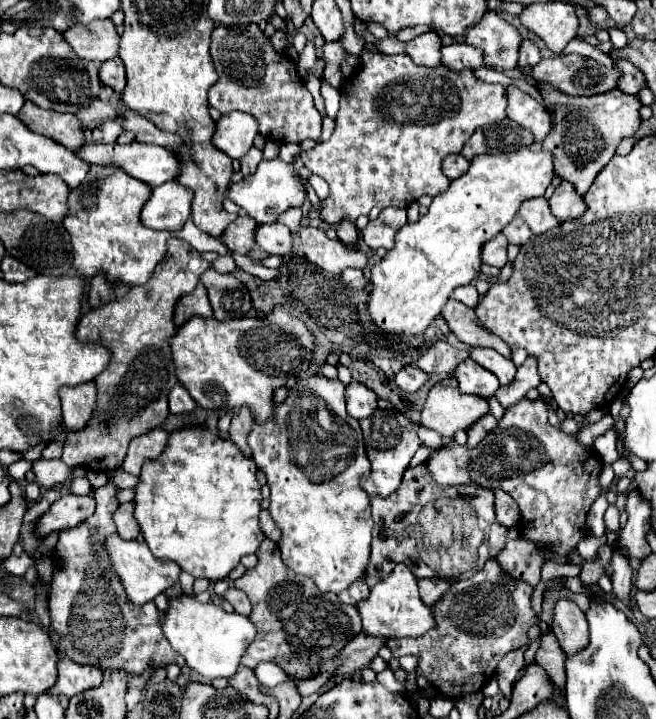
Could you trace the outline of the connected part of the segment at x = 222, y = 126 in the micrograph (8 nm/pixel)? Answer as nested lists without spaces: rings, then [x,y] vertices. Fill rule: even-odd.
[[[231,112],[221,116],[213,136],[213,144],[231,158],[243,158],[259,134],[259,124],[247,112]]]

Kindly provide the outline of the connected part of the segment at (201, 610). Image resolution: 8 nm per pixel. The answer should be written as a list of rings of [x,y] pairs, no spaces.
[[[191,596],[171,600],[171,608],[165,612],[161,626],[169,644],[187,660],[187,666],[209,680],[233,678],[243,654],[257,636],[257,628],[247,616],[241,616],[237,612],[229,614],[213,602],[201,604]]]

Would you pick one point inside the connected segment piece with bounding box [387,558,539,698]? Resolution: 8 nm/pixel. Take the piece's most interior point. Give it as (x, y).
(478, 617)

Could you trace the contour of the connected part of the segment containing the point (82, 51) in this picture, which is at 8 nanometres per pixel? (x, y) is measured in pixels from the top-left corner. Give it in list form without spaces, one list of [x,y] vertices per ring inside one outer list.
[[[93,20],[91,24],[73,24],[63,32],[67,44],[77,52],[77,56],[93,62],[105,62],[115,58],[119,52],[119,34],[115,24],[105,20]]]

